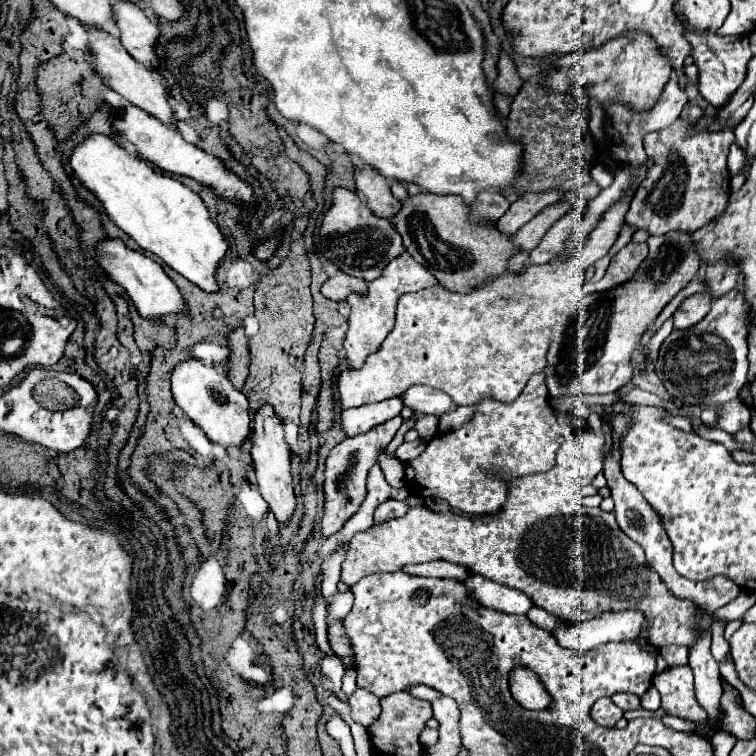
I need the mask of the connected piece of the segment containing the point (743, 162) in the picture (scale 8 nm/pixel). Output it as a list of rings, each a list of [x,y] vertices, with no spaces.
[[[733,143],[731,149],[729,149],[729,161],[727,161],[727,167],[729,167],[729,173],[731,175],[739,175],[739,173],[745,173],[747,171],[747,165],[749,165],[749,157],[747,153],[737,145]]]

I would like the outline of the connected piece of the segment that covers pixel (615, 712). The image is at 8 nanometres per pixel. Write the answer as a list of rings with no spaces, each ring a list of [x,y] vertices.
[[[599,699],[595,701],[593,709],[591,709],[591,717],[605,727],[615,727],[615,723],[623,717],[623,711],[611,701],[611,699]]]

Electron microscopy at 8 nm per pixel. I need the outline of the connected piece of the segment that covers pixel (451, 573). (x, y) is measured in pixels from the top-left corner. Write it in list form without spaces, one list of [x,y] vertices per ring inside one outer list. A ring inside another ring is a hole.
[[[425,561],[425,563],[417,563],[417,565],[405,565],[401,571],[409,573],[409,575],[421,575],[421,577],[459,577],[459,581],[467,579],[467,569],[457,565],[457,563],[449,563],[449,561]]]

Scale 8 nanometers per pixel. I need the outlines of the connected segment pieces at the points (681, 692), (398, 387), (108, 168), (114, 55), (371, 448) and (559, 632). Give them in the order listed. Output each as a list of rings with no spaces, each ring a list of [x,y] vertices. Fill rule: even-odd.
[[[689,665],[663,669],[655,677],[655,687],[661,693],[661,709],[667,715],[697,723],[694,733],[712,738],[714,732],[706,725],[707,713],[703,713],[703,709],[695,701],[693,673]]]
[[[627,197],[623,205],[615,205],[615,209],[609,209],[603,221],[599,221],[597,229],[585,239],[585,243],[573,253],[569,261],[529,265],[523,275],[495,275],[493,279],[485,281],[485,285],[479,283],[477,289],[473,287],[467,293],[457,293],[445,289],[443,285],[433,285],[399,297],[395,327],[387,335],[383,347],[375,355],[369,355],[363,367],[345,369],[335,377],[339,409],[361,407],[367,403],[383,401],[387,397],[397,397],[411,385],[429,385],[433,389],[439,389],[447,393],[457,405],[473,405],[475,401],[479,401],[479,397],[485,395],[491,395],[499,401],[513,401],[523,391],[527,379],[533,373],[543,371],[547,363],[545,355],[551,341],[551,329],[555,325],[555,317],[565,307],[565,297],[573,289],[581,287],[581,283],[585,281],[585,269],[607,255],[609,247],[615,243],[621,231],[629,201],[631,197]]]
[[[87,135],[69,155],[73,177],[103,205],[109,219],[137,241],[139,247],[157,255],[173,271],[205,291],[217,291],[217,263],[227,251],[227,243],[211,221],[199,195],[177,179],[157,173],[149,163],[129,153],[107,135]]]
[[[83,25],[83,29],[87,31],[89,35],[89,61],[93,65],[93,69],[103,77],[103,79],[109,79],[109,87],[113,91],[117,91],[125,101],[129,101],[131,105],[155,115],[159,121],[167,123],[169,127],[175,127],[175,119],[173,119],[173,113],[165,101],[165,95],[167,95],[167,89],[165,85],[155,79],[145,67],[141,67],[129,53],[125,53],[125,49],[119,45],[119,39],[103,29],[97,29],[97,27],[91,27],[91,25]]]
[[[397,415],[389,421],[385,421],[383,425],[375,425],[367,433],[361,433],[357,437],[347,437],[345,441],[341,441],[339,445],[335,445],[331,449],[331,453],[325,459],[325,481],[323,481],[325,503],[323,503],[323,517],[319,521],[321,539],[327,539],[329,535],[337,533],[343,527],[343,523],[359,511],[361,503],[367,497],[367,487],[365,487],[367,473],[369,473],[371,465],[377,461],[379,449],[389,445],[389,441],[393,439],[393,435],[401,427],[401,423],[403,423],[403,417]]]
[[[637,609],[629,611],[609,611],[593,617],[585,623],[561,623],[553,635],[557,643],[573,651],[589,651],[607,641],[635,641],[639,639],[639,629],[643,623],[643,613]]]

